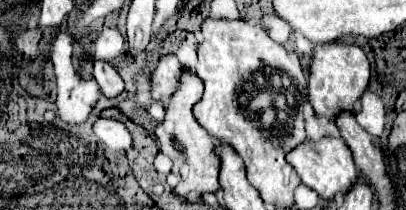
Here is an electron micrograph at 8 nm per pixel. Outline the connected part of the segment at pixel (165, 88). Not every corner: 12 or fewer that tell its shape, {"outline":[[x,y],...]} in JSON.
{"outline":[[174,54],[156,60],[152,98],[168,102],[182,64]]}

